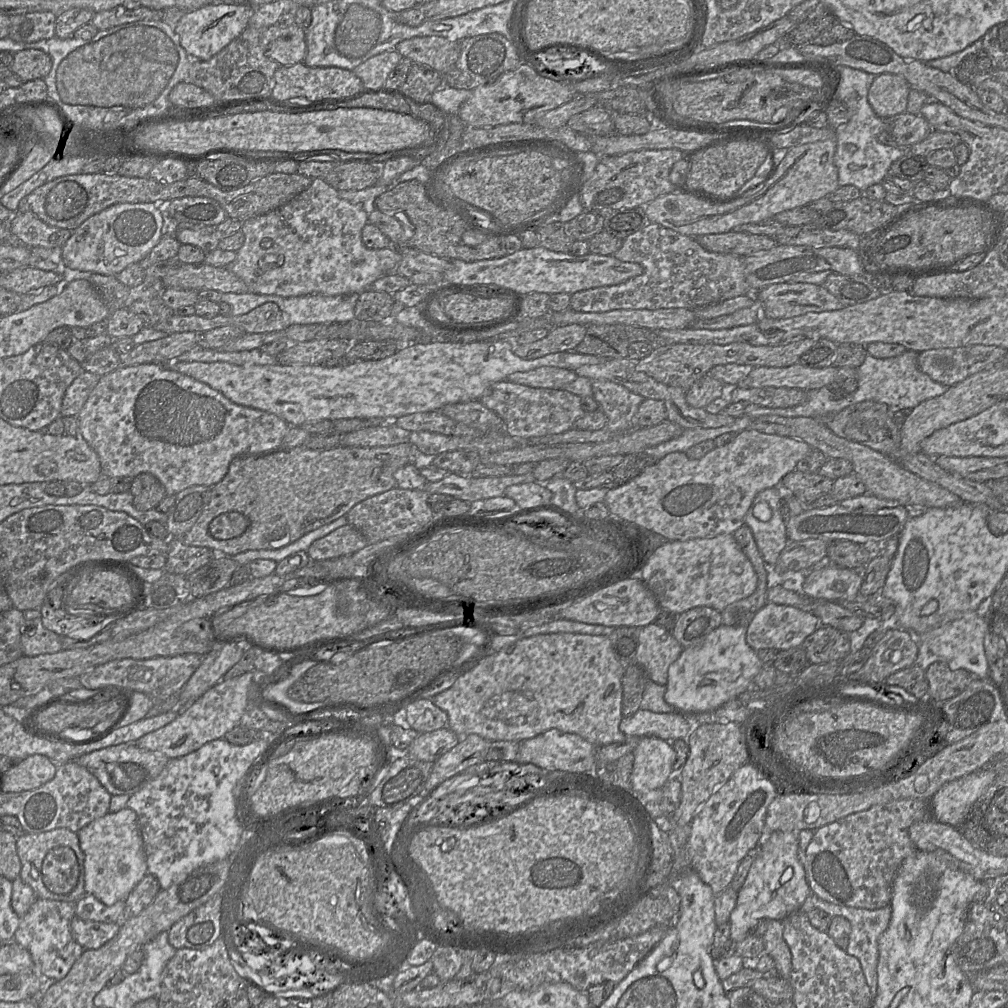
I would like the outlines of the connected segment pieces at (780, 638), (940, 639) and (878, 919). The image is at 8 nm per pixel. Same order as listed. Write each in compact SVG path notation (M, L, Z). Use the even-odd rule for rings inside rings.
M768 602L753 617L746 631L746 641L755 651L774 648L778 651L801 646L820 626L819 618L811 611Z
M951 611L944 615L941 623L932 630L925 633L917 633L907 630L913 641L918 646L918 656L915 665L924 671L936 661L946 661L952 669L965 669L973 676L986 679L994 686L994 674L989 669L984 650L984 638L990 632L988 622L976 611Z
M813 893L809 896L803 909L817 908L822 910L830 917L841 916L849 921L851 932L848 938L848 946L845 952L859 960L863 974L865 976L872 1003L877 994L877 965L878 965L878 940L882 933L887 929L891 919L891 907L885 906L880 909L869 910L864 908L854 908L826 902Z

